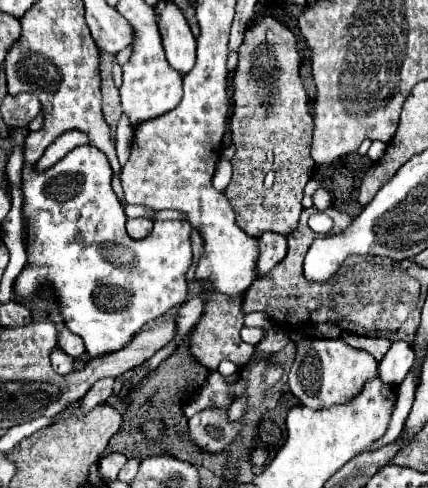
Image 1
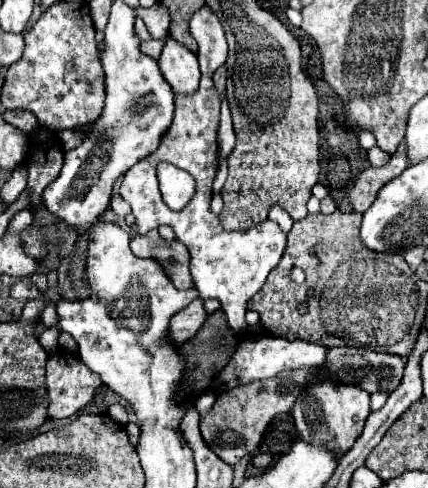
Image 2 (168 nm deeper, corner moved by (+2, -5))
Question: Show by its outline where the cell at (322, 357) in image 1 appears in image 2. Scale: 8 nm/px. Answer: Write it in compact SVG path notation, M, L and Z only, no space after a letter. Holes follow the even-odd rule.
M324 379L318 385L310 385L298 397L292 415L302 441L324 445L336 455L336 459L340 459L362 435L364 423L370 415L370 395L354 385L336 385L334 381Z

